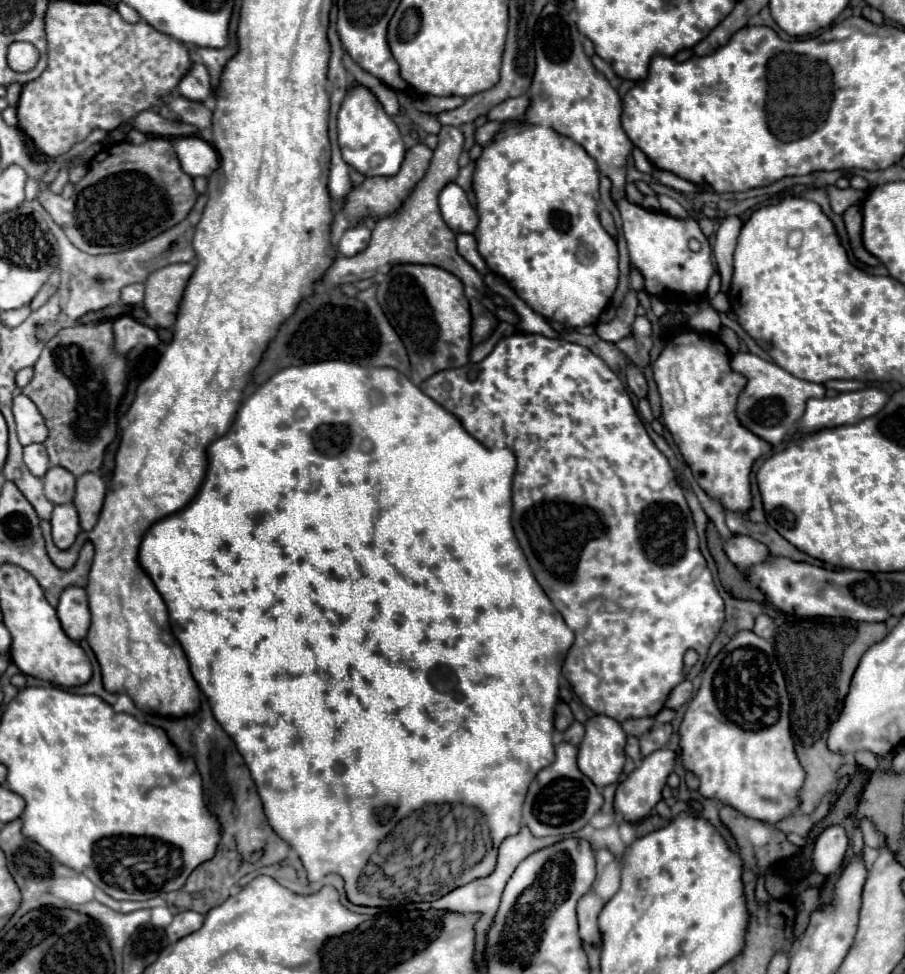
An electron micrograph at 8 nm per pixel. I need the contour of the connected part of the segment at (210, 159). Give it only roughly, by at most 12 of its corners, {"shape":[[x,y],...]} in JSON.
{"shape":[[174,138],[182,170],[208,178],[220,164],[202,138]]}

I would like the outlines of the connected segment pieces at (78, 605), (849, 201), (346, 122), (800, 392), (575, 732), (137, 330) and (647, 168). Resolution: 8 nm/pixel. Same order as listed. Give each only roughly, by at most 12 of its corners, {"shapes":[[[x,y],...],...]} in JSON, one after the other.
{"shapes":[[[64,588],[56,612],[68,638],[90,626],[84,588]],[[826,186],[834,214],[860,204],[864,192]],[[356,86],[338,112],[346,164],[392,176],[402,134],[374,94]],[[750,352],[730,368],[746,378],[740,424],[778,446],[822,384]],[[572,722],[562,740],[578,746],[584,738],[584,726]],[[130,316],[114,320],[114,350],[158,346],[152,328]],[[634,148],[632,156],[635,167],[646,174],[653,171],[645,154]]]}

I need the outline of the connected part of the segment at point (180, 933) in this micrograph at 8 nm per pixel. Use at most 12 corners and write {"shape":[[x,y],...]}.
{"shape":[[192,910],[176,914],[166,928],[168,940],[196,932],[204,916]]}

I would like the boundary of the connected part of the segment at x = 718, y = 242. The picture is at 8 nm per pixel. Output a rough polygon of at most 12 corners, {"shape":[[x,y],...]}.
{"shape":[[722,220],[714,240],[714,258],[722,278],[720,292],[728,294],[732,262],[742,220]]}

